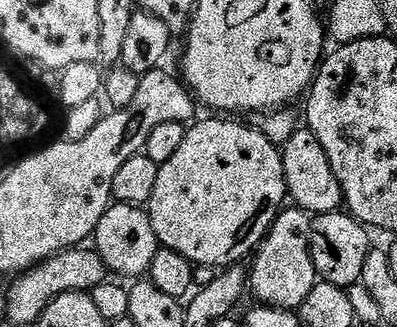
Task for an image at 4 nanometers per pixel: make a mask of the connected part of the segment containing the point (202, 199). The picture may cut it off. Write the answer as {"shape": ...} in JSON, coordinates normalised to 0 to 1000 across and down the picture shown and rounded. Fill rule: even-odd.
{"shape":[[[557,355],[526,358],[537,361],[479,382],[441,477],[403,498],[401,550],[390,550],[390,587],[380,587],[370,651],[406,752],[471,783],[476,801],[499,813],[574,820],[625,792],[668,737],[668,716],[720,627],[723,584],[708,462],[668,410],[635,382],[564,373]]]}

